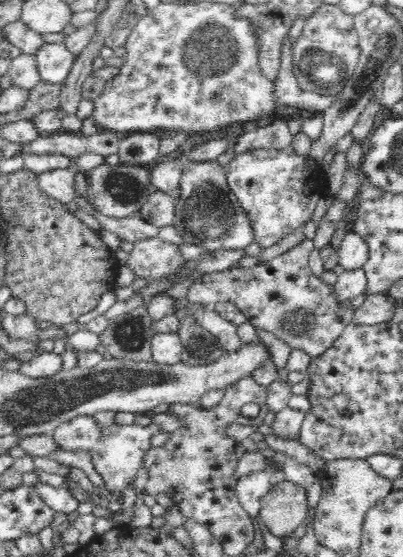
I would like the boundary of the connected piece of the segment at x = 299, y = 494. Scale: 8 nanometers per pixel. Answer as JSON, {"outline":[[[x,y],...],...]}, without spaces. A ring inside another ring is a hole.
{"outline":[[[284,480],[260,497],[258,520],[276,538],[290,536],[307,518],[309,505],[304,488]]]}

